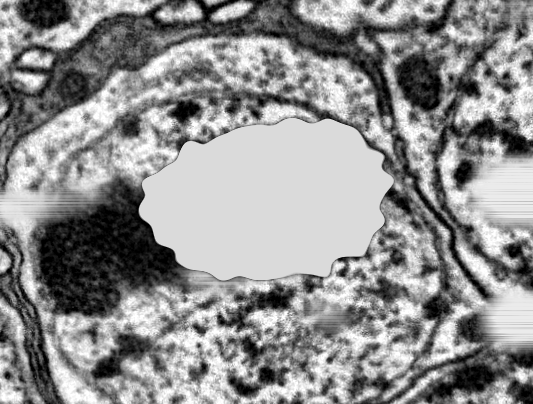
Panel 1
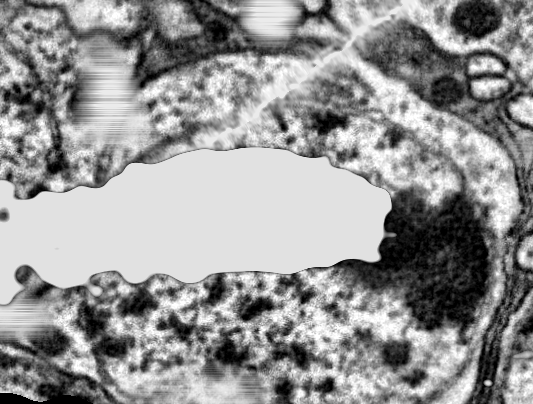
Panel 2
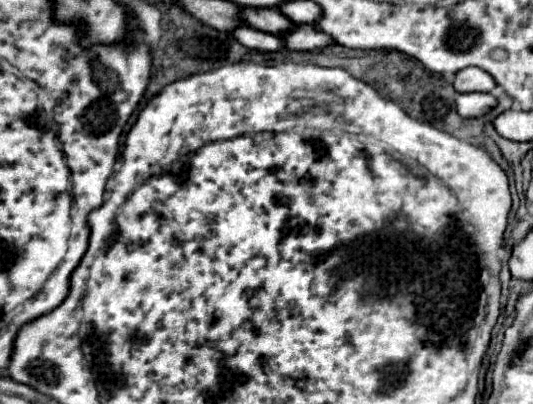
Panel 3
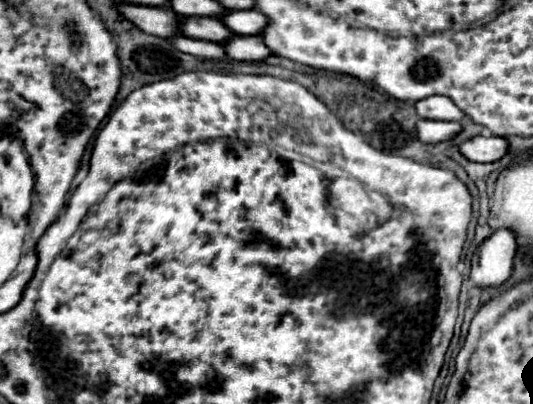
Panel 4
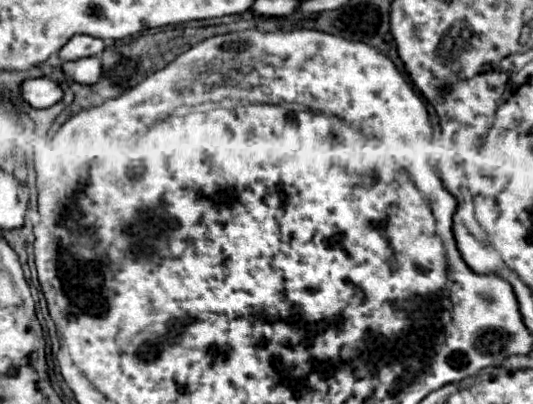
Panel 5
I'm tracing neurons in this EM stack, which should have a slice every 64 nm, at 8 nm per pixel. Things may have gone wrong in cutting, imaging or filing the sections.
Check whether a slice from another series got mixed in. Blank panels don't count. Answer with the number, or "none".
none

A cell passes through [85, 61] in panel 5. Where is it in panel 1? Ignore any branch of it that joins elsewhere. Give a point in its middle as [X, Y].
[31, 83]

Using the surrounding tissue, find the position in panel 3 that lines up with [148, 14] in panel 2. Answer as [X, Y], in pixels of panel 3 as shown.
[150, 34]

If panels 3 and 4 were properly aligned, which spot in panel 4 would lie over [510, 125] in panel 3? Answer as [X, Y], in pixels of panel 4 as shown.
[477, 150]

